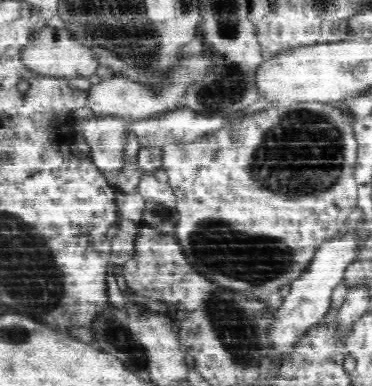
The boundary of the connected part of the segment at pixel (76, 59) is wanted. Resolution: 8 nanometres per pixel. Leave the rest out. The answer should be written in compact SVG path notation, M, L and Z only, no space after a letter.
M42 24L40 28L29 34L28 40L19 48L18 57L24 67L44 78L69 79L76 76L89 78L99 67L92 52L76 42L64 28L53 28L47 24Z

